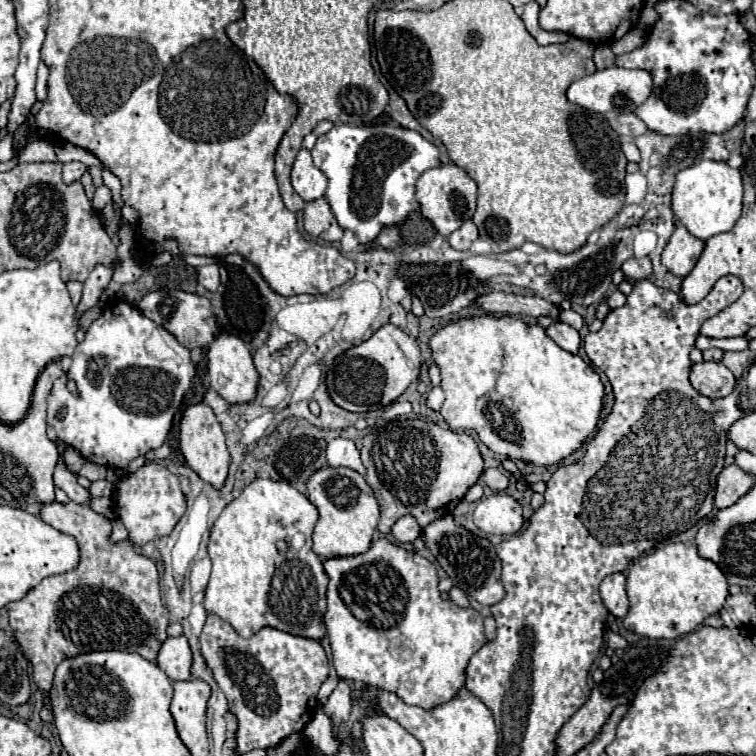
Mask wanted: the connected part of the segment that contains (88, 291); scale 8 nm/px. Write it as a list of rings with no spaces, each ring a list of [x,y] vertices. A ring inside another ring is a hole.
[[[98,266],[98,268],[92,270],[92,274],[88,276],[88,280],[84,282],[82,300],[80,300],[80,304],[76,306],[76,322],[82,318],[82,314],[86,314],[92,306],[98,304],[102,290],[110,284],[112,272],[114,272],[114,270],[112,270],[112,268],[106,268],[106,266]]]

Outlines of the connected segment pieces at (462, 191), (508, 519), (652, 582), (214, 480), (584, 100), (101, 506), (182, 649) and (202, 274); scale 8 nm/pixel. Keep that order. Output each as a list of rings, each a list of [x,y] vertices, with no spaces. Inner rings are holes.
[[[452,162],[440,164],[418,176],[416,200],[420,204],[422,216],[428,218],[442,236],[448,236],[450,232],[454,232],[454,228],[460,228],[462,222],[472,218],[472,214],[476,210],[476,182],[460,166],[456,166]]]
[[[502,492],[480,500],[472,520],[482,532],[500,534],[500,536],[516,534],[524,522],[520,504],[512,496]]]
[[[674,542],[654,554],[648,554],[634,562],[628,570],[628,614],[622,618],[626,630],[646,638],[680,638],[698,628],[704,618],[716,614],[728,598],[728,580],[722,570],[702,556],[698,556],[696,544]]]
[[[198,402],[188,406],[182,412],[182,420],[180,420],[180,444],[178,444],[178,452],[184,456],[186,464],[206,482],[210,482],[212,486],[220,488],[222,482],[226,480],[228,474],[228,464],[230,464],[230,456],[224,444],[224,432],[220,422],[216,420],[212,408],[206,402]]]
[[[606,68],[606,70],[596,70],[590,76],[584,76],[580,80],[576,80],[574,84],[570,84],[568,88],[568,100],[592,110],[592,112],[620,112],[620,114],[628,114],[634,112],[638,108],[638,104],[642,104],[648,96],[650,96],[650,88],[652,88],[652,76],[644,70],[626,70],[626,68]]]
[[[94,498],[94,500],[90,500],[90,508],[92,508],[94,512],[110,518],[110,520],[116,516],[116,514],[114,514],[114,504],[112,504],[110,498]]]
[[[184,636],[166,638],[158,650],[156,664],[166,672],[166,676],[172,682],[190,680],[192,677],[192,652],[190,652],[188,640]]]
[[[210,264],[210,266],[202,266],[198,270],[198,284],[202,284],[206,290],[214,292],[220,286],[220,278],[218,278],[218,264]]]

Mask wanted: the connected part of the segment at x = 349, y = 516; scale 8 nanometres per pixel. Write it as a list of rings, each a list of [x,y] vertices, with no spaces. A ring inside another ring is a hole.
[[[324,466],[308,478],[306,490],[308,490],[308,500],[320,512],[320,518],[312,532],[314,540],[312,550],[322,560],[326,560],[326,556],[348,556],[348,554],[366,552],[372,540],[372,532],[376,530],[380,510],[364,476],[344,466],[338,468]]]

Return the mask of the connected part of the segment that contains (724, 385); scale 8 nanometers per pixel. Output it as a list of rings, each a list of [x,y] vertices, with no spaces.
[[[700,362],[690,370],[690,382],[694,390],[708,398],[724,398],[734,390],[736,378],[734,374],[718,362]]]

